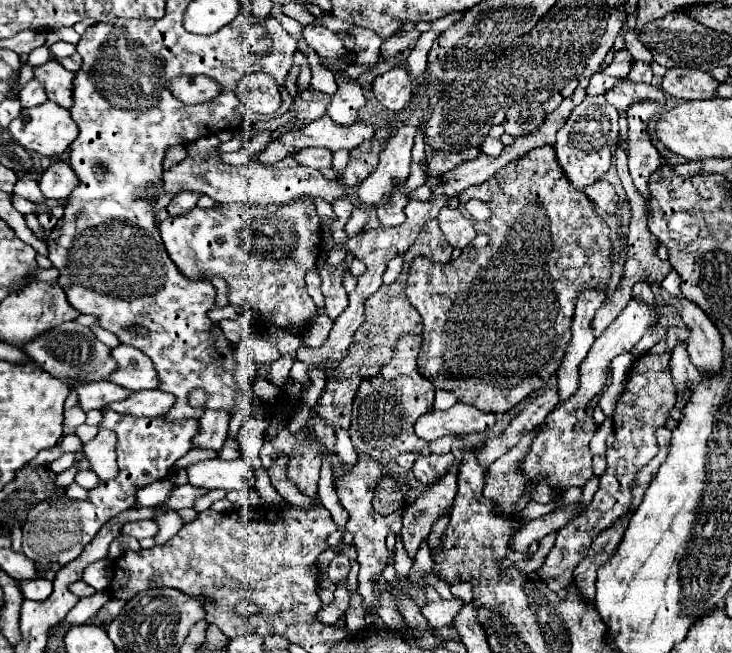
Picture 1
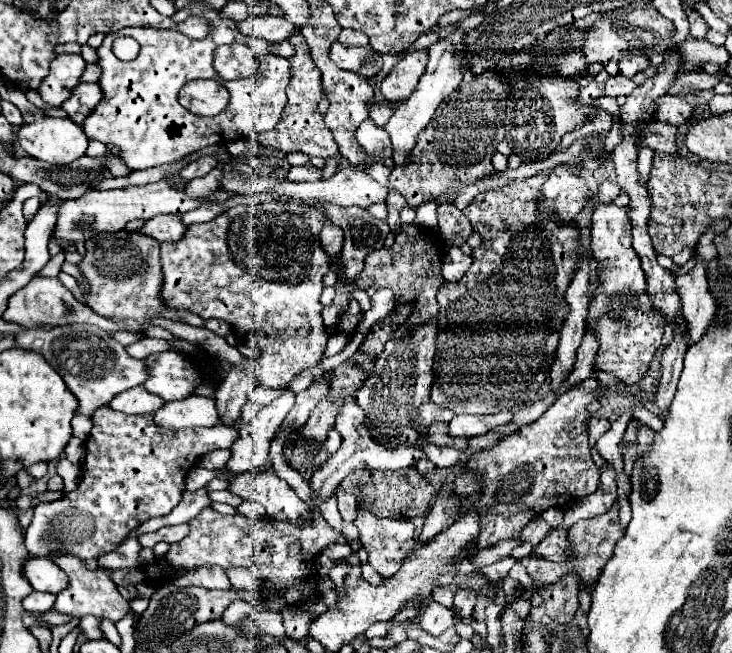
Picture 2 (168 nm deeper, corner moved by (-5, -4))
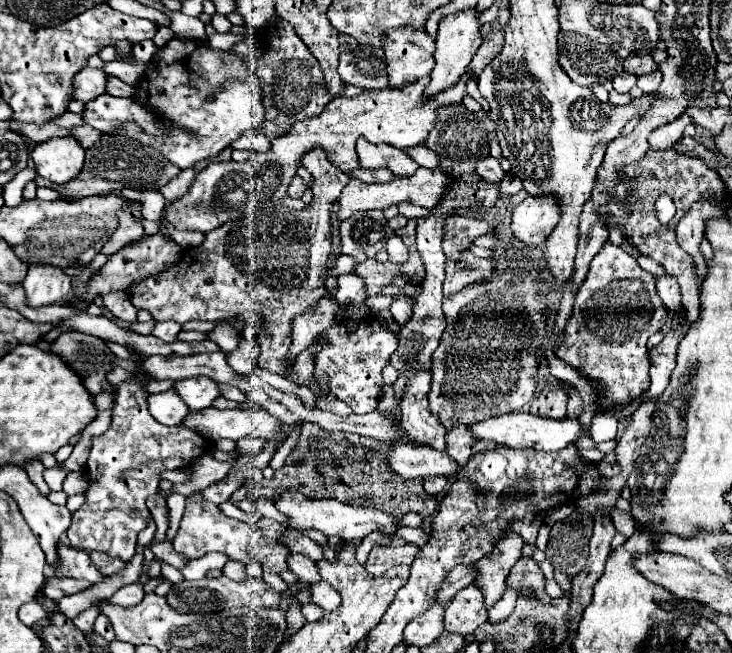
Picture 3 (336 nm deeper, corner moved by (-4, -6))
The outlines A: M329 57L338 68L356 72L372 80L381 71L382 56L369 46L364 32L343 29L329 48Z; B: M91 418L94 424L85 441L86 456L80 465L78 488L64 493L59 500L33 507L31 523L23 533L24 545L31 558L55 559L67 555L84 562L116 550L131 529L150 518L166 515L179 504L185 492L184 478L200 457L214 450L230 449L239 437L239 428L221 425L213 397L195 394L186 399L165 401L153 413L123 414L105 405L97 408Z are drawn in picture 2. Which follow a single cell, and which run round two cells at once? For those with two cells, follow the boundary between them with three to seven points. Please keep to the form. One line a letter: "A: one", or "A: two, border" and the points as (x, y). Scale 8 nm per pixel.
A: two, border (336, 39), (346, 45), (368, 45)
B: two, border (153, 413), (152, 420), (158, 426), (178, 428), (220, 425)

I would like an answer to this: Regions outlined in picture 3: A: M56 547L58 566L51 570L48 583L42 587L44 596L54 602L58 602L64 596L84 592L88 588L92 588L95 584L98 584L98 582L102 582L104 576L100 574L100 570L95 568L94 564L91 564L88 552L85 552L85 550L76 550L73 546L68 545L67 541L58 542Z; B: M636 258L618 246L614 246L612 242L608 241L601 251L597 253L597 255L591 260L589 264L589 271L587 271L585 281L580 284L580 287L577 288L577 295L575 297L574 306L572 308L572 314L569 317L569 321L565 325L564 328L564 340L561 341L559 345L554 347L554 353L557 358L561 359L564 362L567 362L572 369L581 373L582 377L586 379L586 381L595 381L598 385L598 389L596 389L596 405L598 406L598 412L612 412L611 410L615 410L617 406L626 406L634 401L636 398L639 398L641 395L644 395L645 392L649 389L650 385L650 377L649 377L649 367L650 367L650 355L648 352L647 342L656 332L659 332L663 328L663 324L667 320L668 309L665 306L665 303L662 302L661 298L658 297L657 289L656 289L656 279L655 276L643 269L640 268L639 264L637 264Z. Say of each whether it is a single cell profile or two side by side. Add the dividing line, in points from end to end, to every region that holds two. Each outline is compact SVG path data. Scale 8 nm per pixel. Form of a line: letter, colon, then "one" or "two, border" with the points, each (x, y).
A: two, border (50, 576), (86, 579), (93, 585)
B: one

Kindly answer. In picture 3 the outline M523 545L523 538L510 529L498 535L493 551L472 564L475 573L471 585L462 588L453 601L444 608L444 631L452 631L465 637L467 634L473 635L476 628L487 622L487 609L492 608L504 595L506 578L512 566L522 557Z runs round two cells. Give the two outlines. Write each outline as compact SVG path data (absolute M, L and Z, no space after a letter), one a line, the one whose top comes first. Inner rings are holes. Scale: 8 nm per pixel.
M512 530L502 531L494 543L493 551L473 563L472 584L484 597L486 609L501 600L505 592L505 581L512 566L522 557L523 538Z
M471 583L462 588L453 601L444 608L444 631L456 634L474 634L476 628L487 622L487 609L484 597Z

